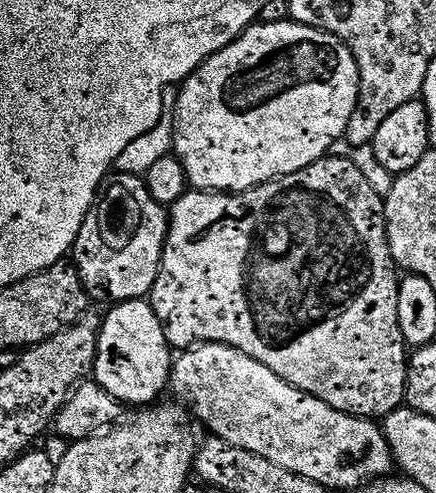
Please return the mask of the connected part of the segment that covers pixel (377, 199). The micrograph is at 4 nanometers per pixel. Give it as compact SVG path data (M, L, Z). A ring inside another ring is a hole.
M321 158L301 172L291 173L271 180L260 187L237 194L206 193L189 189L173 204L169 220L169 236L165 239L163 261L159 269L159 277L151 292L153 308L159 321L165 327L165 336L170 348L192 349L203 343L222 343L228 347L235 347L243 353L247 353L247 357L267 365L267 369L271 369L279 377L283 377L283 381L295 385L295 389L303 391L303 385L299 385L295 381L301 375L299 373L301 359L303 359L303 363L307 363L305 367L311 369L309 373L317 373L313 369L319 367L315 363L319 353L315 353L315 347L311 347L309 339L317 339L317 341L323 339L323 343L325 343L327 341L325 333L331 335L333 325L339 325L339 329L345 327L345 331L355 331L353 319L361 319L361 327L365 327L365 315L373 315L373 319L377 319L377 323L381 323L381 315L385 315L385 323L393 323L393 319L389 319L389 315L393 315L393 303L389 303L389 299L399 299L399 271L394 264L393 254L389 248L389 238L385 232L384 198L375 193L375 190L368 184L367 178L360 171L356 162L352 163L349 159L331 158ZM333 303L337 303L337 311L341 311L341 315L345 315L345 319L341 319L341 315L337 315L337 311L333 311ZM351 305L357 307L357 315L349 315Z

